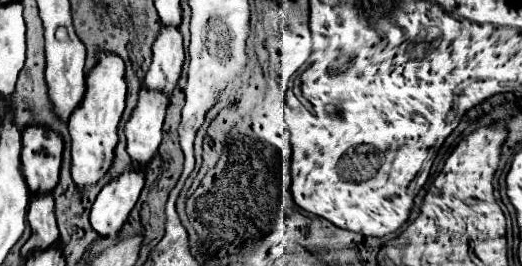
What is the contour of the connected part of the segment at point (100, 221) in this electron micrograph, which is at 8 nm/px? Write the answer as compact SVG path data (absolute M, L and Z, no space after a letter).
M143 171L123 173L113 179L103 191L97 195L91 207L91 225L101 237L117 237L123 229L129 213L139 201L139 193L143 189Z

